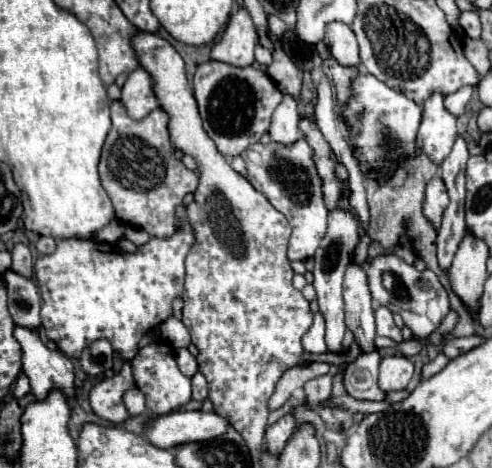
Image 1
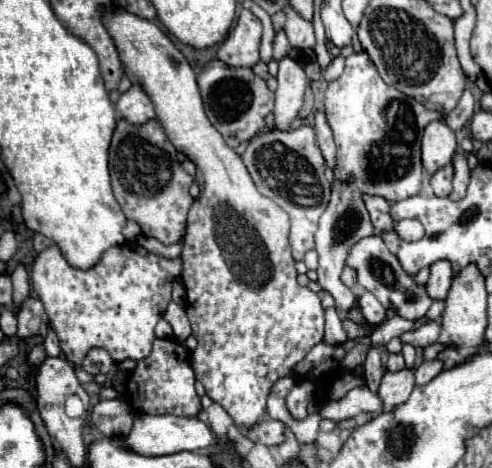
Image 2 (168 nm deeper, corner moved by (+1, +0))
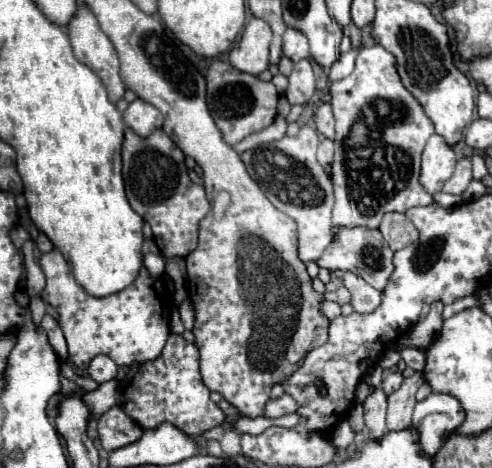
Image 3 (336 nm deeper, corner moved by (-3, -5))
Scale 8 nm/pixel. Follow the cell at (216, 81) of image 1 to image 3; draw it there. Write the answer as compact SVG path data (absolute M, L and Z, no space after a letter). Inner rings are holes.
M216 60L210 64L206 74L208 84L208 108L210 114L222 132L224 140L234 146L236 142L244 140L246 136L264 130L272 124L276 116L276 104L278 104L278 90L272 82L264 82L252 74L236 70L230 62Z

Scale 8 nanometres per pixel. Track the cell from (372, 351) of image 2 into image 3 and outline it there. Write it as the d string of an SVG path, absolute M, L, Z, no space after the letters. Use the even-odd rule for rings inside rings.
M376 388L364 402L364 420L368 428L368 440L380 440L386 430L386 394Z

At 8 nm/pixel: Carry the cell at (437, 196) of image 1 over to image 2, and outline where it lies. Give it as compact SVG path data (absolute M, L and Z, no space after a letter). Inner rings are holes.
M446 165L432 175L430 177L430 187L432 187L434 195L448 197L452 193L452 165Z

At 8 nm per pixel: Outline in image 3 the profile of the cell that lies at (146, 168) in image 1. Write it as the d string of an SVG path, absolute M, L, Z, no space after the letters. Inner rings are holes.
M126 130L122 162L128 202L152 226L154 240L164 258L186 258L198 244L198 224L210 212L210 202L204 186L188 178L182 150L162 130L152 132L148 138Z

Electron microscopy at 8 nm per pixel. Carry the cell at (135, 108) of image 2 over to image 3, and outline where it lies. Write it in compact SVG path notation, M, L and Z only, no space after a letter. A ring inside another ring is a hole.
M136 98L132 104L128 104L128 108L124 110L124 122L130 130L134 130L138 136L148 136L152 134L156 128L162 128L162 114L160 110L156 110L152 104Z

